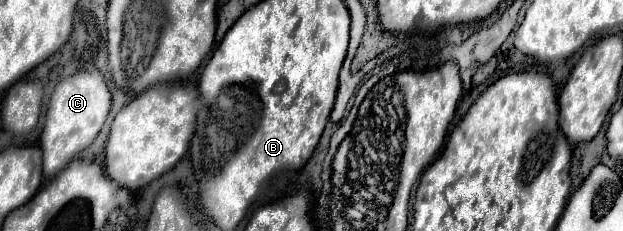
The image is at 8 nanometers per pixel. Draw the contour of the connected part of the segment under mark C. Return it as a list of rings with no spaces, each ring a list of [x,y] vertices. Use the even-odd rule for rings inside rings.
[[[98,70],[90,72],[80,72],[64,82],[60,82],[48,102],[46,110],[46,122],[44,122],[44,132],[40,136],[40,146],[42,146],[42,168],[44,176],[50,178],[64,170],[64,166],[82,150],[86,150],[92,140],[98,136],[102,130],[106,116],[110,112],[110,90],[104,82],[104,76]]]

